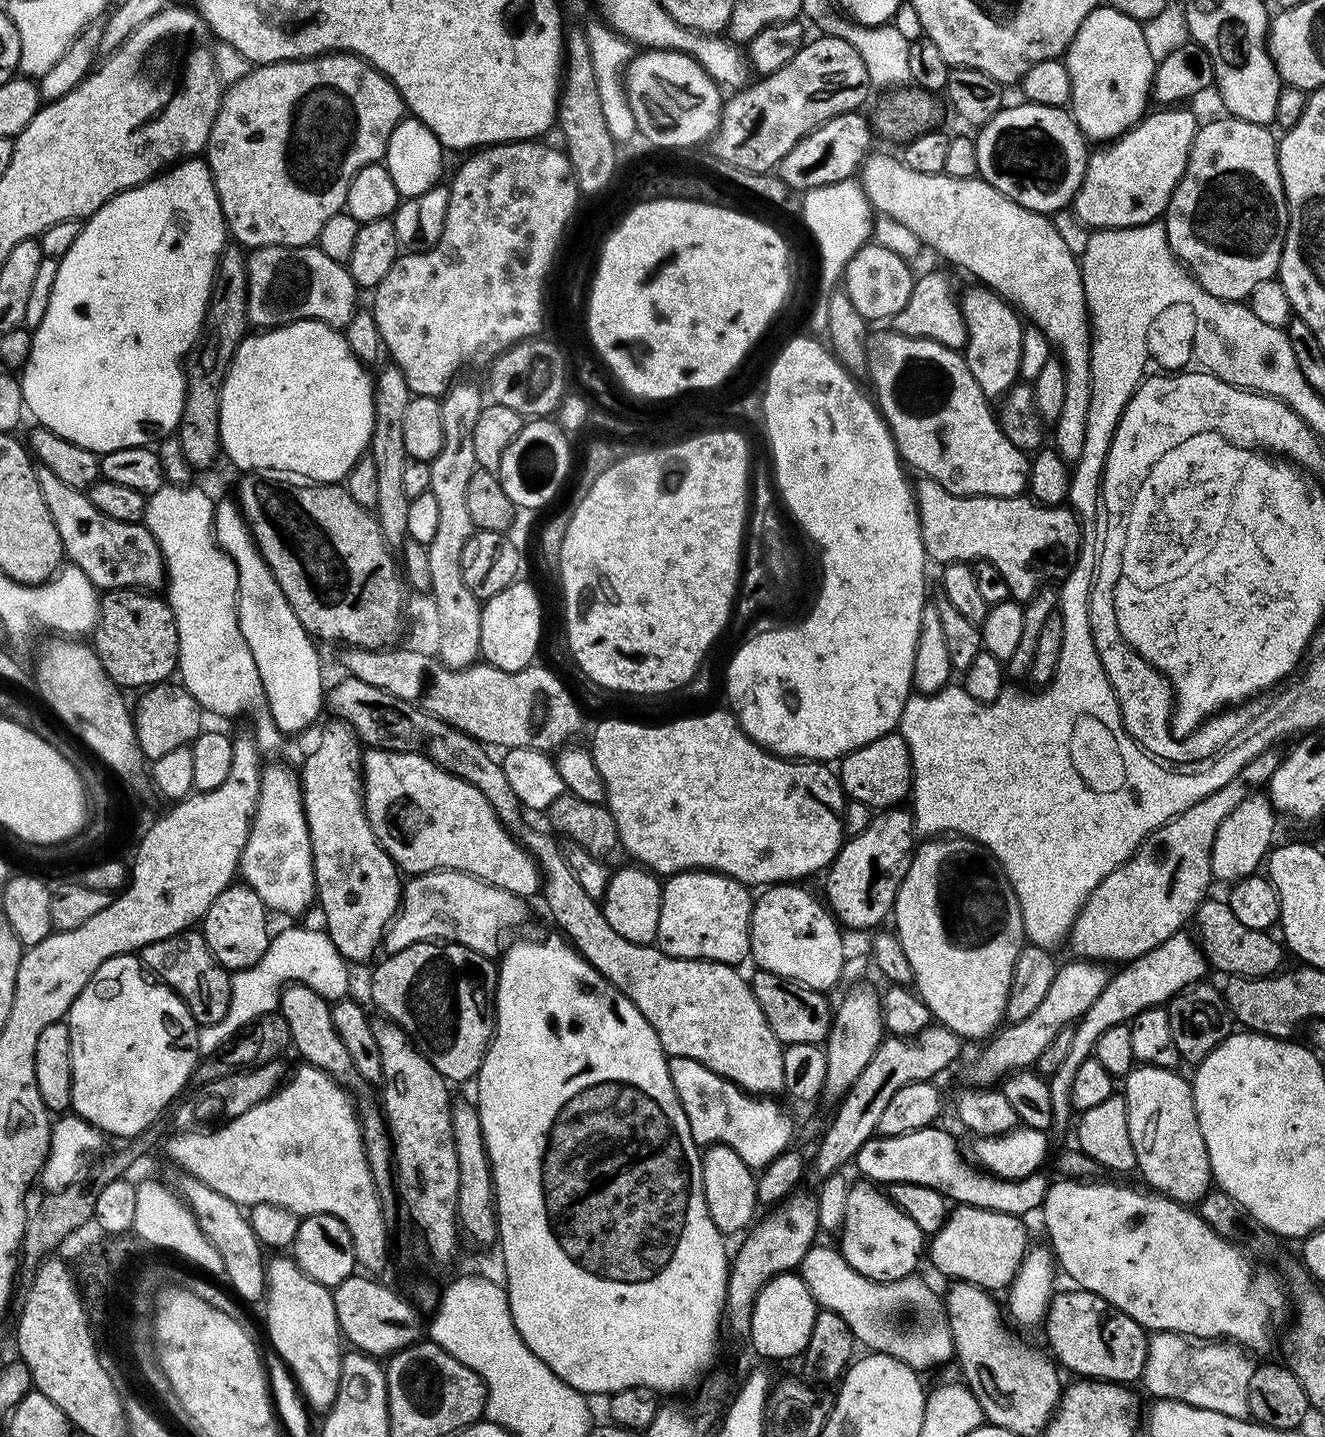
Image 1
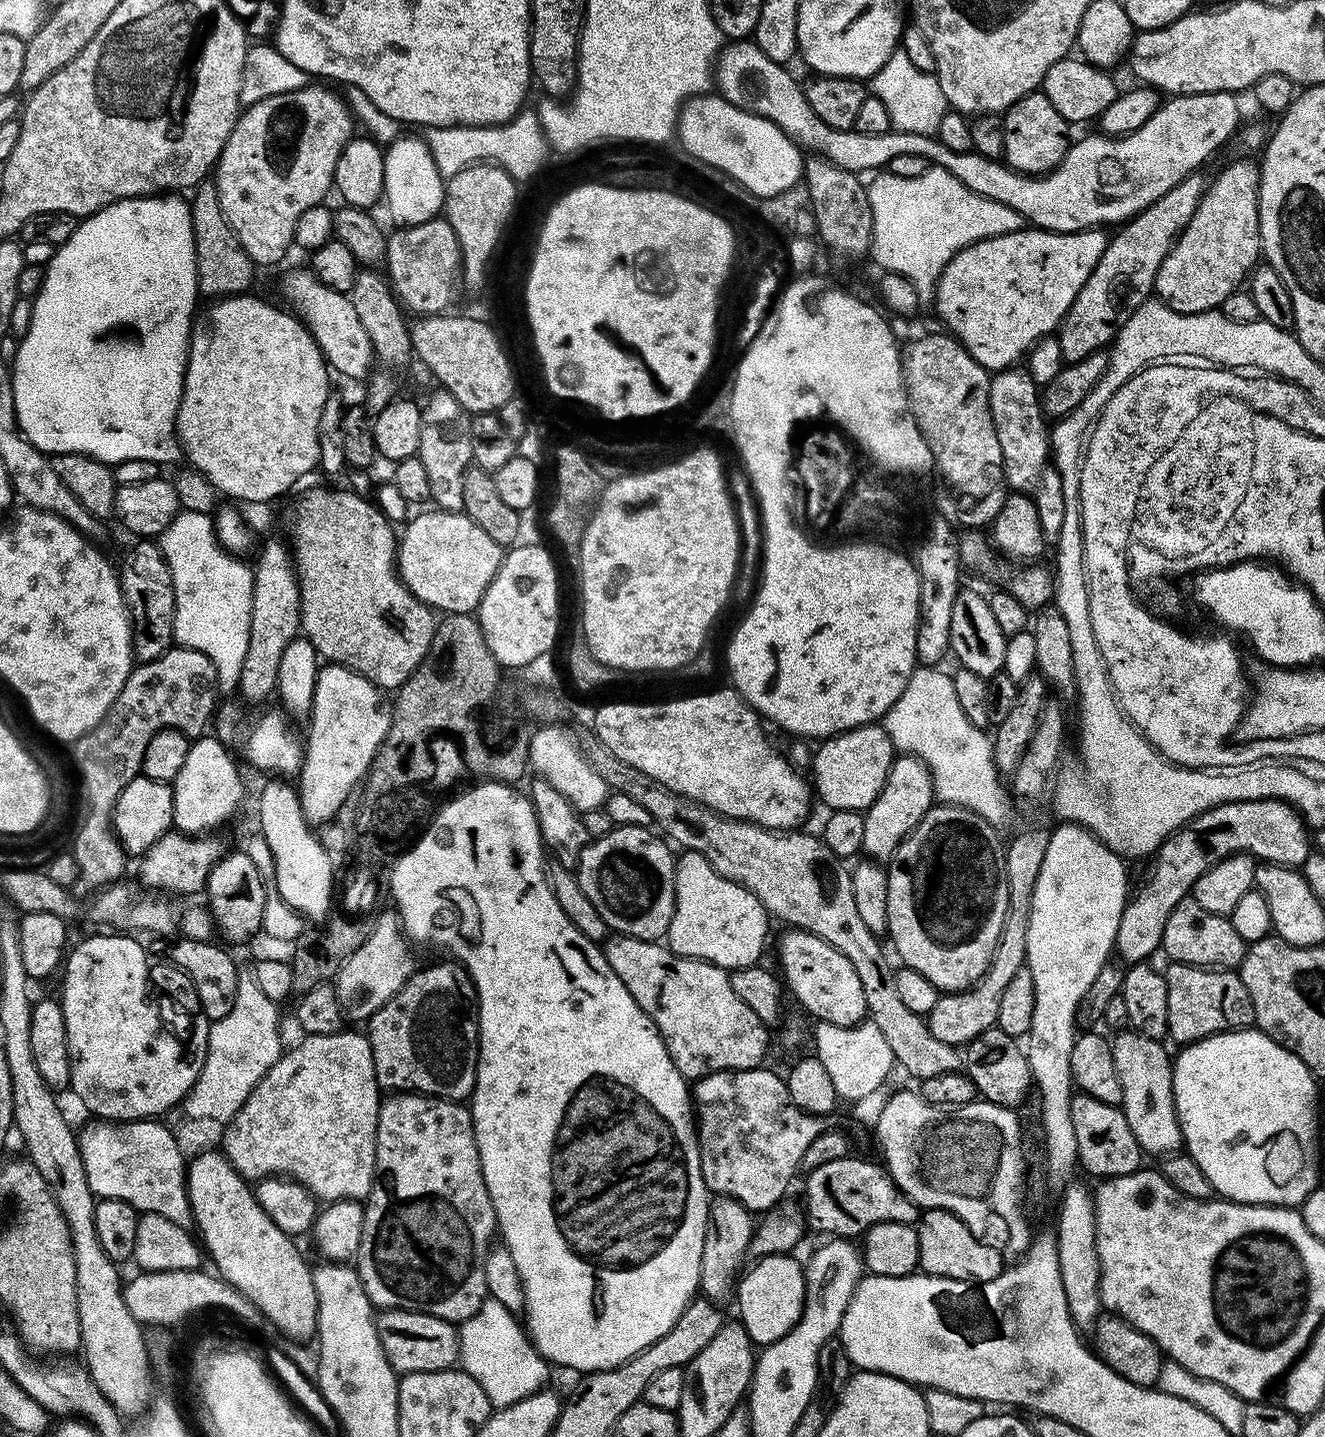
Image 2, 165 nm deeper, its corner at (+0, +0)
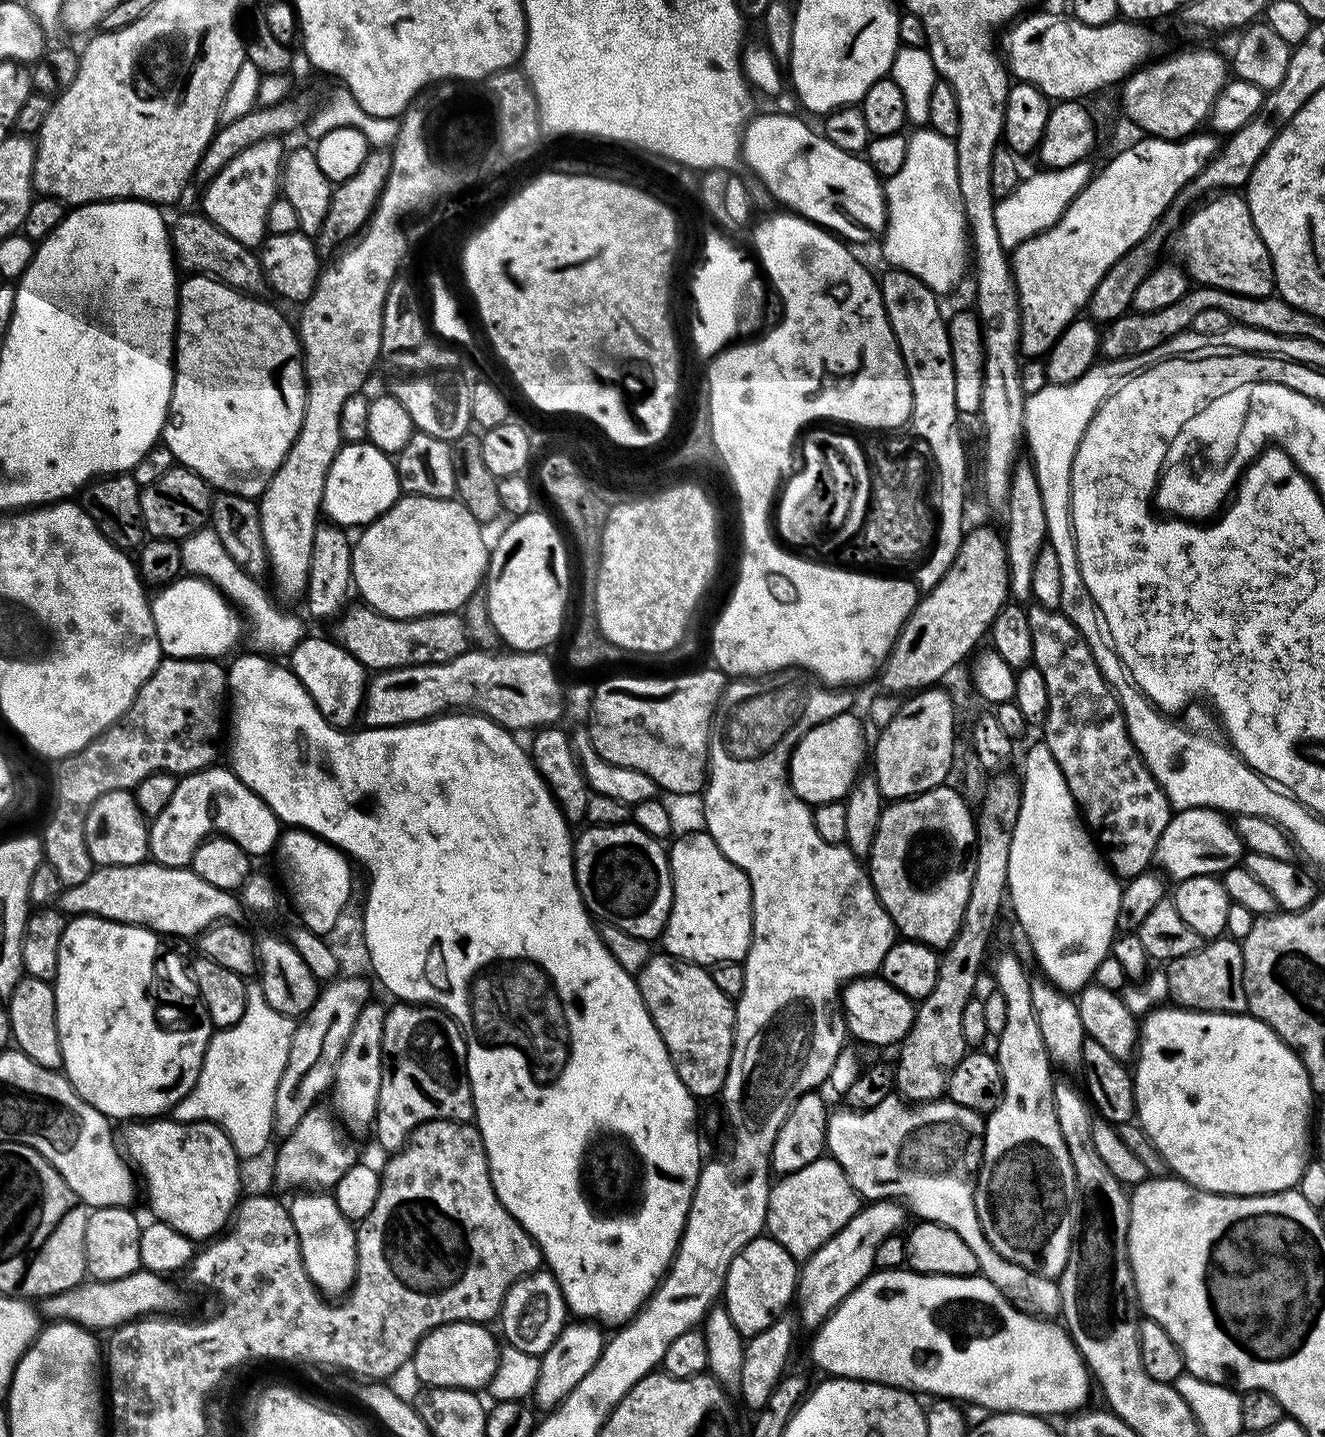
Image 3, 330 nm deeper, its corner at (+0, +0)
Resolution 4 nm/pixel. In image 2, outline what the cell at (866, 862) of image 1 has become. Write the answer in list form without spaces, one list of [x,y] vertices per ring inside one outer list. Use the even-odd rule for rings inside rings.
[[[900,754],[893,759],[892,769],[878,798],[864,812],[866,830],[862,834],[863,855],[877,862],[887,862],[897,846],[918,826],[918,822],[933,807],[932,774],[917,758]]]

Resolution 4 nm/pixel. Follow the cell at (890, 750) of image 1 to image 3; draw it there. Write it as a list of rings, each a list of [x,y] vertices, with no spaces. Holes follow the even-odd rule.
[[[851,711],[838,714],[810,730],[794,746],[792,756],[788,759],[788,781],[798,798],[810,806],[843,800],[848,795],[848,791],[855,786],[856,781],[862,775],[860,767],[866,764],[866,752],[864,756],[864,728],[860,725],[860,720],[852,716]]]

